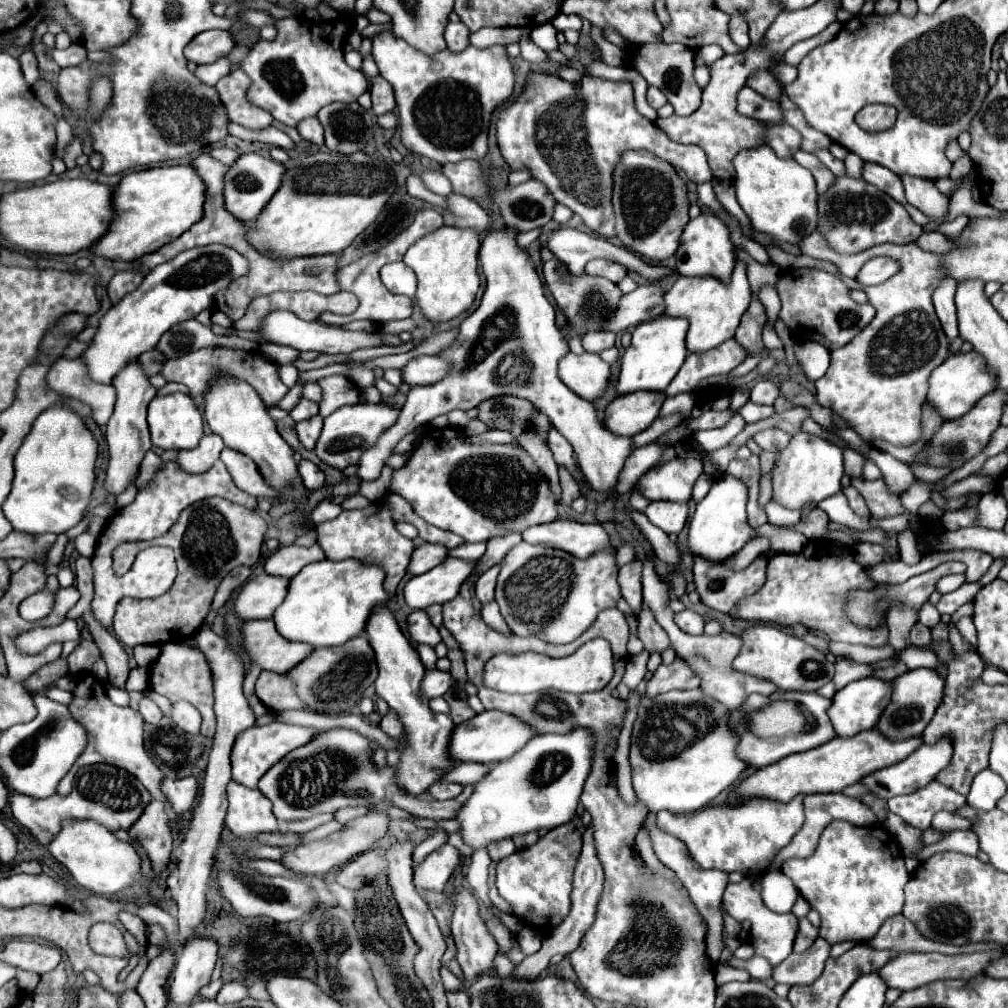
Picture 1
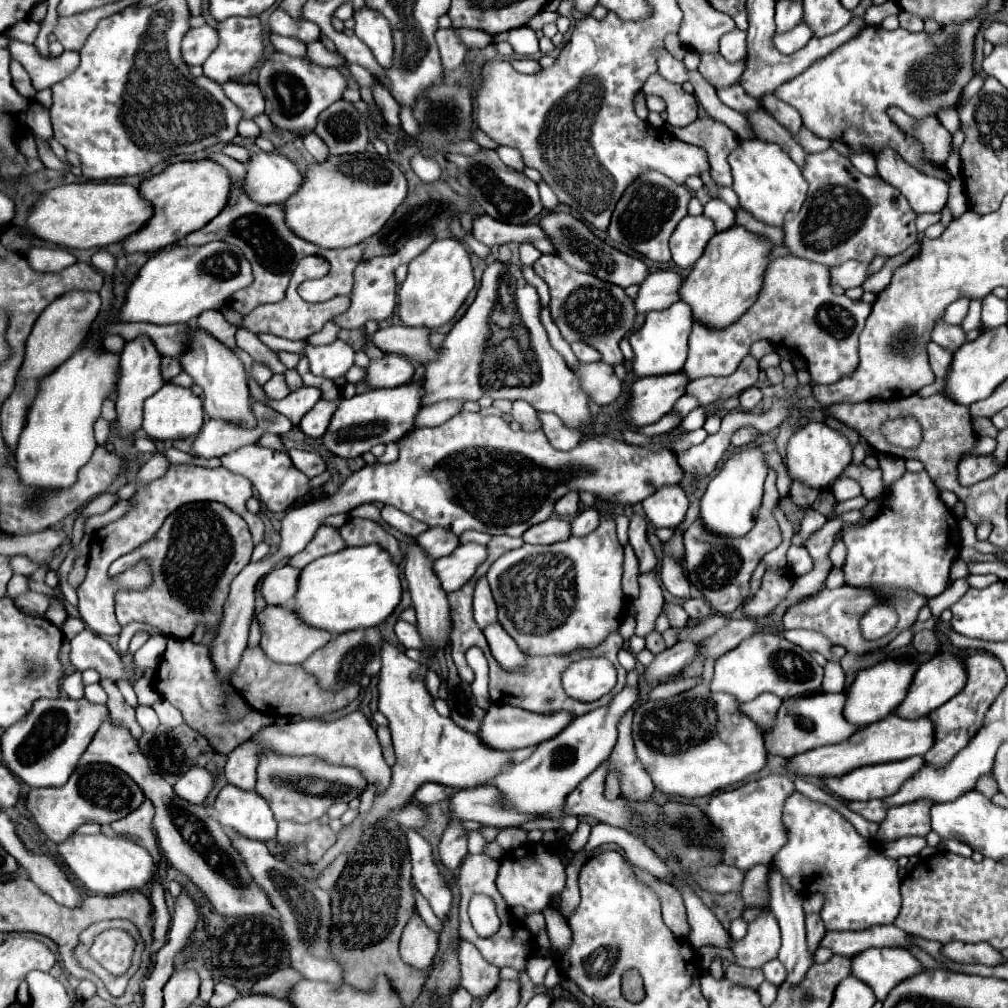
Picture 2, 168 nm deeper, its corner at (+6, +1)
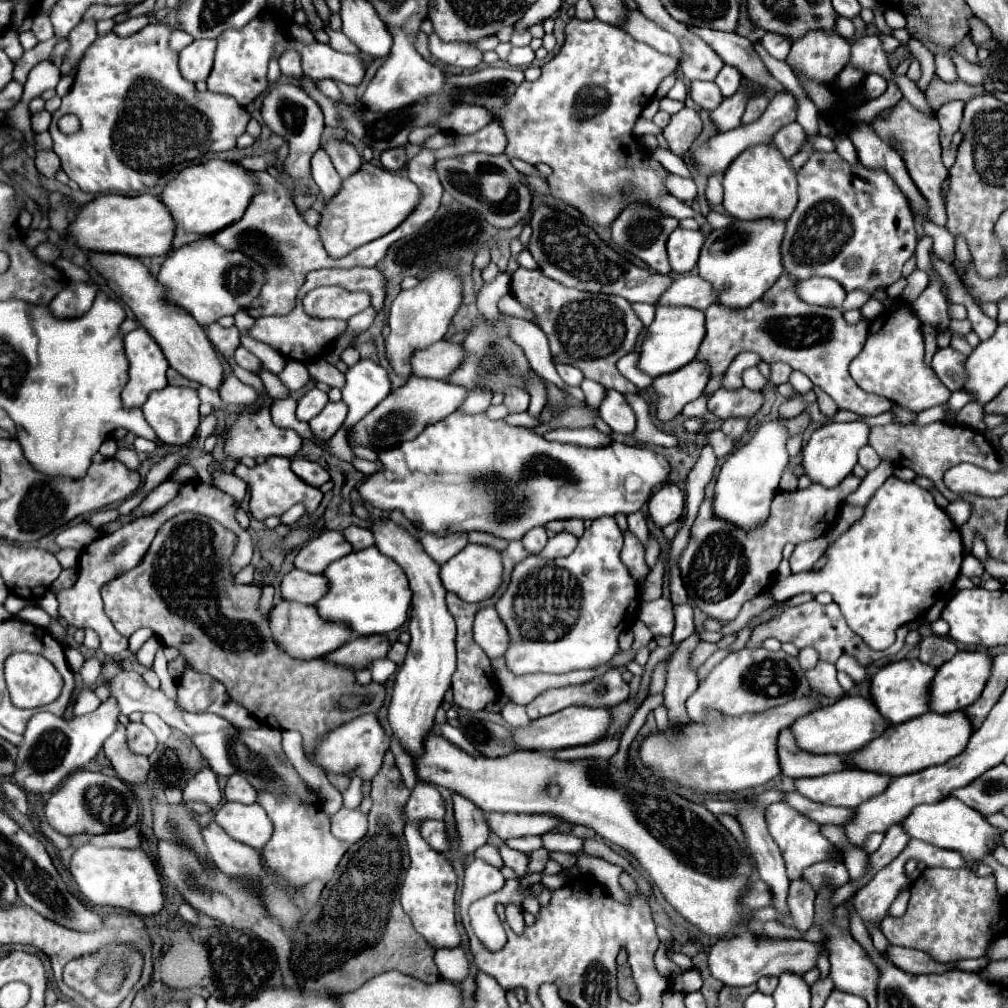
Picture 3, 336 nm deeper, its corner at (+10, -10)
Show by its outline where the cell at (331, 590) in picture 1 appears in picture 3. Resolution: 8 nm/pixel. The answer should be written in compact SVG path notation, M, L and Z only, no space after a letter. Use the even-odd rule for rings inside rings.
M377 547L361 549L357 553L353 551L341 557L327 567L325 575L331 587L329 593L317 601L317 609L323 619L337 619L349 625L357 635L385 635L399 629L407 621L413 597L407 575L393 559L379 553Z

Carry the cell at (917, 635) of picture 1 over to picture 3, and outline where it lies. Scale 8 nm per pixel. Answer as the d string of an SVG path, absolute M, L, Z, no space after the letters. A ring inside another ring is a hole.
M937 635L923 639L919 647L921 647L919 661L929 663L933 667L941 667L943 663L947 663L957 653L957 645L953 643L953 639L937 637Z

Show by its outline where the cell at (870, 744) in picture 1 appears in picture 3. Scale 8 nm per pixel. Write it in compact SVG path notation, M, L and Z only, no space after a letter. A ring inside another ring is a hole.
M929 711L901 725L891 725L881 737L873 739L865 749L853 753L851 761L857 763L859 769L875 771L875 773L891 775L891 777L917 773L931 765L941 765L957 757L961 751L965 751L971 735L973 735L973 727L969 727L969 719L965 719L961 711L951 711L943 715Z

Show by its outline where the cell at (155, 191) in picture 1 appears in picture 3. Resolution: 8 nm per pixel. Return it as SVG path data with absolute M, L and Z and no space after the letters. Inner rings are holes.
M211 159L199 165L185 167L173 181L167 183L161 195L161 201L169 207L177 223L173 251L179 249L181 245L211 237L217 231L239 221L245 209L249 207L251 199L259 191L261 191L261 185L255 173L245 167L237 167L237 163L231 163L231 161Z

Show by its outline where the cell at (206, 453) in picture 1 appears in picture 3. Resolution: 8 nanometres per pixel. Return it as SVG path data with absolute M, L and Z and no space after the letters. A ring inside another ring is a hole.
M269 409L265 411L259 411L257 415L241 415L237 417L237 421L229 427L229 437L225 439L225 453L229 457L237 457L237 459L243 459L243 457L273 457L273 455L279 455L279 457L295 457L299 451L301 451L301 437L293 431L293 429L281 429L277 427L273 421L271 421L271 415L269 415Z

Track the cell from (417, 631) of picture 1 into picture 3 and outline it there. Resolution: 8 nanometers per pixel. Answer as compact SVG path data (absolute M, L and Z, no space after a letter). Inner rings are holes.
M397 641L397 643L391 645L391 649L389 649L389 653L387 653L387 659L391 659L391 661L397 663L397 665L401 665L403 659L405 659L405 653L407 653L407 645L403 645L401 641Z

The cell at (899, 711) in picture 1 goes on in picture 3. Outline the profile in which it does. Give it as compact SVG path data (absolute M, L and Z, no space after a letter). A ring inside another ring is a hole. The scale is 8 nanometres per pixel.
M959 651L951 661L937 669L933 687L931 687L931 711L951 713L957 709L969 707L977 695L981 695L981 687L985 687L985 679L989 679L989 659L991 655L983 651Z

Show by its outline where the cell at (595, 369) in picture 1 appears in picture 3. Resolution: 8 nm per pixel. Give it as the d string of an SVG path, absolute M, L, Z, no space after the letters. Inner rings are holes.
M619 391L607 393L603 405L599 407L599 415L615 433L627 435L627 433L635 431L635 425L637 425L635 413Z

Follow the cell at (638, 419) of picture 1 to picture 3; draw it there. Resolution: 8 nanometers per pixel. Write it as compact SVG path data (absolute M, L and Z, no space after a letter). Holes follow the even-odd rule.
M693 359L675 373L657 377L653 381L657 391L657 419L669 421L681 413L687 403L695 401L705 391L707 381L709 365L699 359Z

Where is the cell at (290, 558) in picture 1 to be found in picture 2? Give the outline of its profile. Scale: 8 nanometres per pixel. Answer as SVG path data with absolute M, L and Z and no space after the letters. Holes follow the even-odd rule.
M321 526L317 530L315 538L307 544L307 548L303 552L299 552L297 556L291 556L287 564L293 564L293 568L305 568L309 562L313 562L325 554L335 554L343 548L345 548L345 544L343 544L341 536L337 536L337 530L331 526Z

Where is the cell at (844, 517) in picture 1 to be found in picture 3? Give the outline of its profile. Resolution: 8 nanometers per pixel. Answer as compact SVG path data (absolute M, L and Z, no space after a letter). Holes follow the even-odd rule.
M889 477L879 487L879 491L869 499L863 517L857 523L853 523L845 535L829 543L829 549L825 549L825 557L827 563L821 571L815 573L805 571L805 573L789 575L785 579L777 579L775 585L771 587L773 599L787 601L797 593L805 593L805 591L813 595L827 591L833 595L833 601L843 609L849 627L855 633L859 633L871 649L883 651L893 645L897 627L921 619L935 605L935 601L949 595L961 571L963 541L957 525L949 519L945 509L937 507L933 495L927 489L921 489L919 485L901 481L897 477Z

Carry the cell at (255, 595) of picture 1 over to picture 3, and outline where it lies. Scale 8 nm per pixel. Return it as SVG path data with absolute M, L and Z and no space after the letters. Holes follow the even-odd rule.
M301 569L289 571L281 581L283 599L313 605L329 591L329 579L323 573L307 573Z

